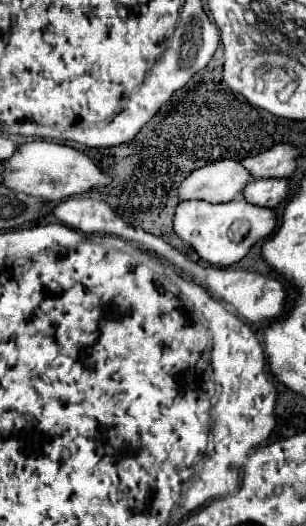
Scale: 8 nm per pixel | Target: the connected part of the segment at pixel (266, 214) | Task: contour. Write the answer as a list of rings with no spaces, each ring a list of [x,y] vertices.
[[[232,200],[224,204],[210,202],[182,202],[174,212],[174,232],[180,240],[190,244],[194,252],[212,266],[230,266],[242,260],[250,246],[266,238],[276,226],[272,210],[260,206],[248,206],[248,202]]]

